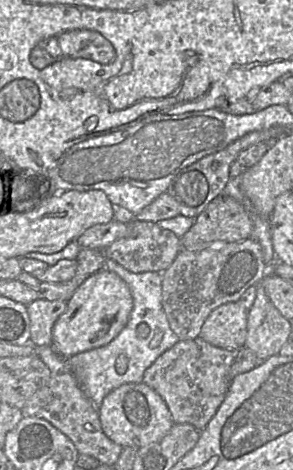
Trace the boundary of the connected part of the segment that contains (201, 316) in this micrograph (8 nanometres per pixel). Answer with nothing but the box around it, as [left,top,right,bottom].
[162,237,267,340]

